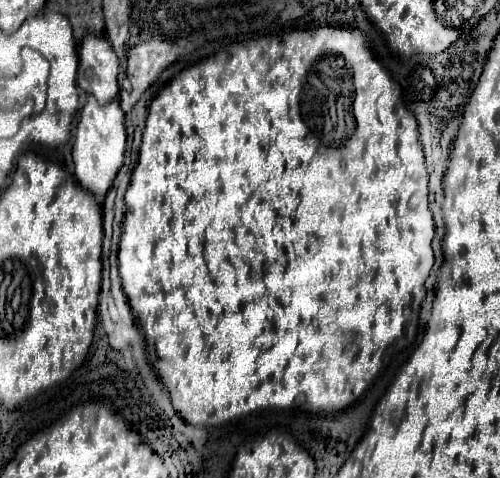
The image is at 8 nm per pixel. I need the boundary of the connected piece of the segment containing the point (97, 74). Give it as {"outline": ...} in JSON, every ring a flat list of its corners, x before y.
{"outline":[[84,34,78,46,78,86,98,102,118,96,118,58,104,36]]}

